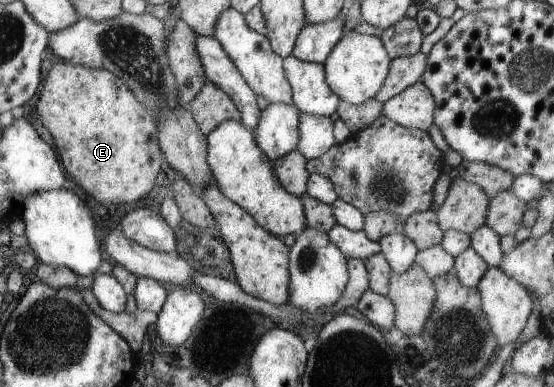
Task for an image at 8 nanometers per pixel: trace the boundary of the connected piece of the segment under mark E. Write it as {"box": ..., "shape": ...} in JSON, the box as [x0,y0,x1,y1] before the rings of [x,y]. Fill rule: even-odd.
{"box":[37,61,163,204],"shape":[[[68,61],[54,62],[42,82],[37,114],[51,133],[65,174],[69,174],[78,191],[101,204],[135,204],[155,188],[155,178],[163,164],[163,154],[157,146],[157,128],[148,108],[119,77],[103,69],[73,65]]]}

